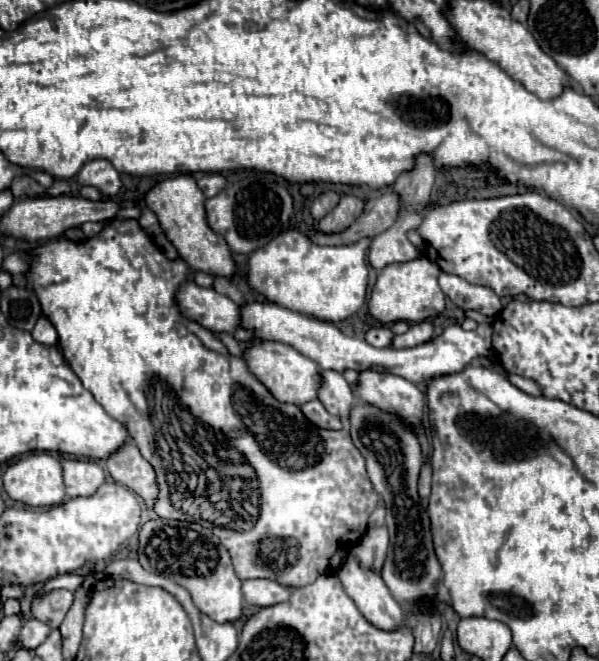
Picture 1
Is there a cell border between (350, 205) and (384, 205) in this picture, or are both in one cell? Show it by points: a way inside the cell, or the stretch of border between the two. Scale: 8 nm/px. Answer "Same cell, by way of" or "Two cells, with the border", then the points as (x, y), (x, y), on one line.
Two cells, with the border (317, 230), (323, 234), (340, 234), (345, 232), (363, 213), (365, 198)

